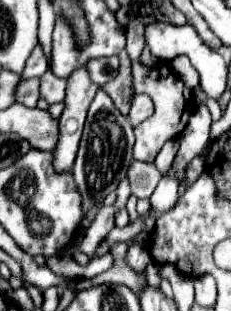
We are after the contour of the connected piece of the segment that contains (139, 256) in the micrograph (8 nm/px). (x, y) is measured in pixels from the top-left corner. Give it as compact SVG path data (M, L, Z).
M129 246L129 252L125 254L125 260L127 260L127 266L129 268L133 268L137 274L139 274L139 268L147 268L147 264L151 262L151 258L149 258L149 254L147 254L147 250L143 248L143 246Z

